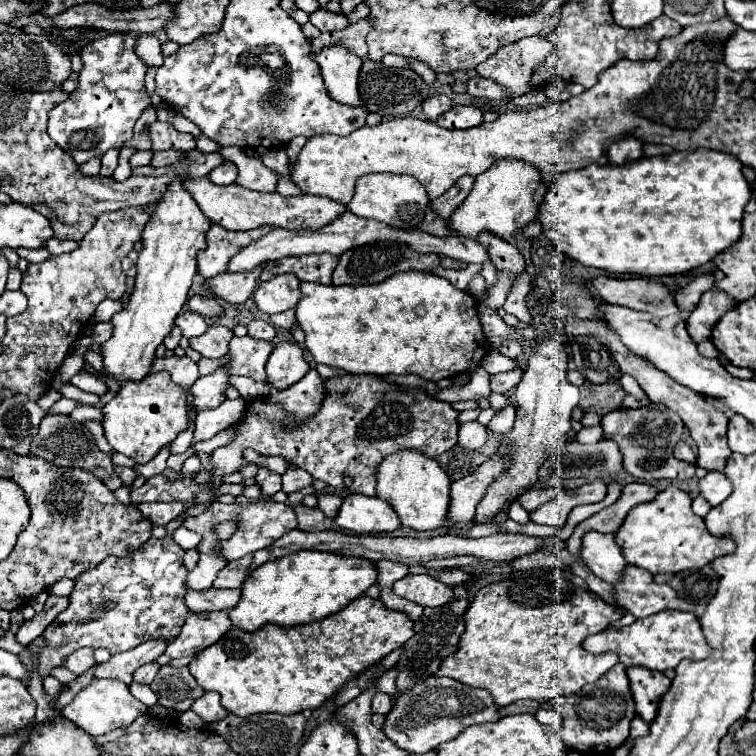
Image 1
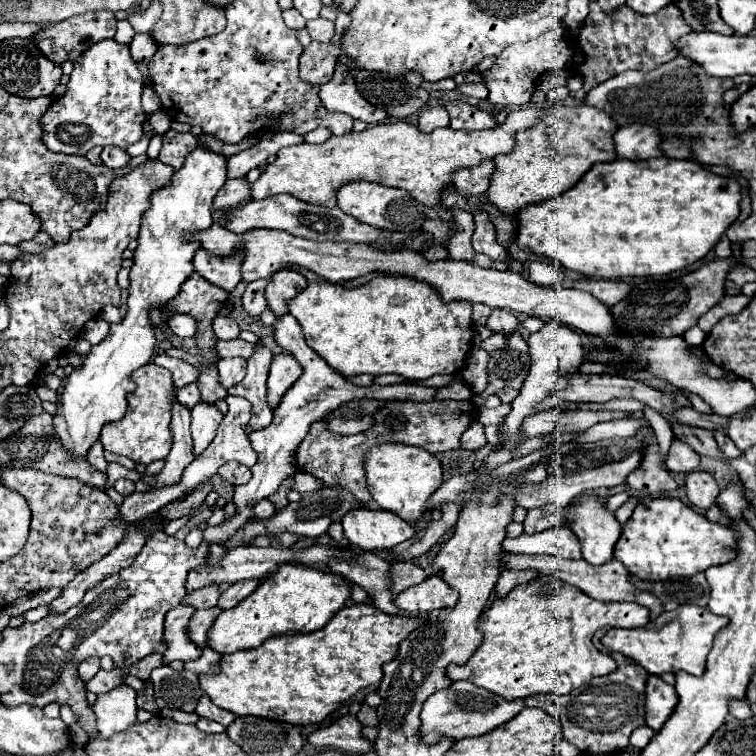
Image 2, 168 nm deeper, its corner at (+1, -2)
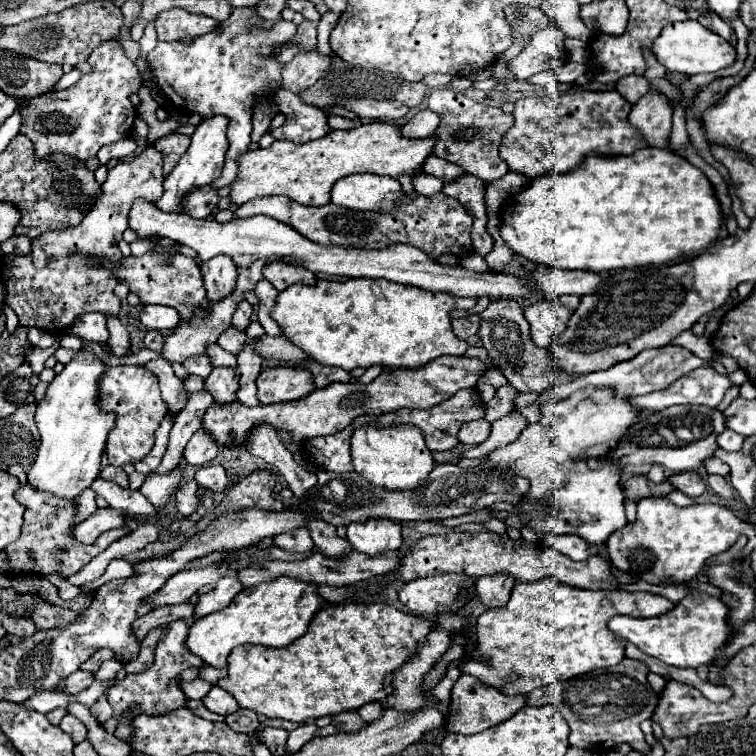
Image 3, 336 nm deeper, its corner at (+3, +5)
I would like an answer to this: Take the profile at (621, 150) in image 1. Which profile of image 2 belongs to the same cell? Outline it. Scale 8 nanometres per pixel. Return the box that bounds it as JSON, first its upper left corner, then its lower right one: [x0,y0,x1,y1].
[613,125,663,159]

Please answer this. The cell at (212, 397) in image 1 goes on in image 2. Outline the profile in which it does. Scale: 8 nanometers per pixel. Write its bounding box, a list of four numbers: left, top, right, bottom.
[191,403,223,457]

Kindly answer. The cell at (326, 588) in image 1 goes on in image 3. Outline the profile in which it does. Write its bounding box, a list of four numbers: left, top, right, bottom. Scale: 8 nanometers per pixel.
[185,578,323,668]

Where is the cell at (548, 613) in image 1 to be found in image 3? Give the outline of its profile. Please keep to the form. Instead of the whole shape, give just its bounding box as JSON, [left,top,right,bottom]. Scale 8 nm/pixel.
[461,578,675,694]

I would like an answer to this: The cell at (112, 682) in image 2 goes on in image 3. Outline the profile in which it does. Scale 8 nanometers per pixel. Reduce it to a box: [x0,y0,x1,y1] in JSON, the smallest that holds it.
[59,670,93,694]

